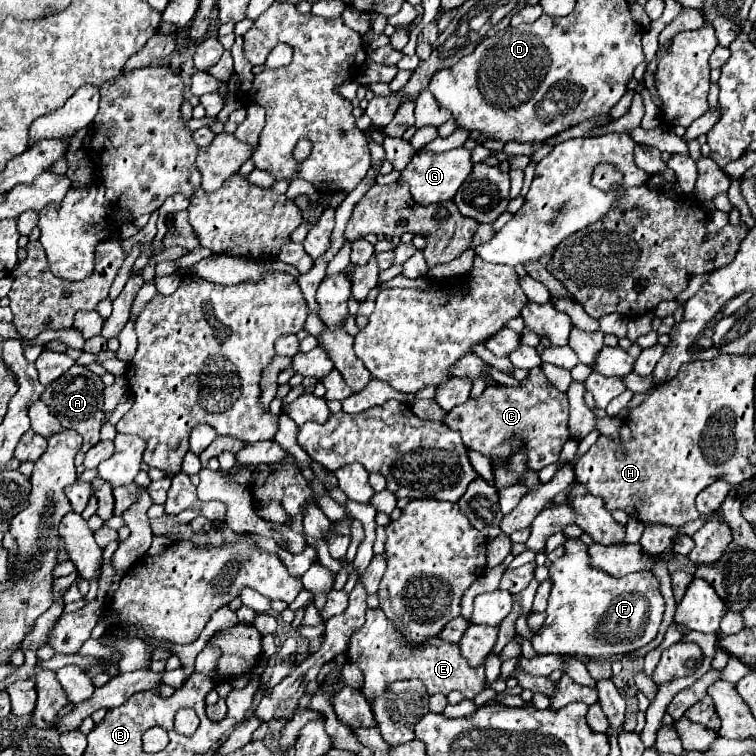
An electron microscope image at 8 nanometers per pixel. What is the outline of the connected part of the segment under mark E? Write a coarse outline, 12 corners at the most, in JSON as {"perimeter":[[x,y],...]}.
{"perimeter":[[379,608],[351,636],[349,658],[367,700],[393,680],[421,678],[429,694],[483,690],[457,644],[411,650]]}

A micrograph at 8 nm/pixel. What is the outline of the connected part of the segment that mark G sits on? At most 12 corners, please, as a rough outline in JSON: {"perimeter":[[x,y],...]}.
{"perimeter":[[471,150],[417,152],[401,178],[417,204],[451,200]]}

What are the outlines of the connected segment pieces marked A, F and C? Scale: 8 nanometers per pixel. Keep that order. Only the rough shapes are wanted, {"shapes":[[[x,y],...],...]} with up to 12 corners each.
{"shapes":[[[75,364],[45,388],[61,426],[99,442],[103,382]],[[567,540],[535,652],[647,646],[665,610],[649,570],[593,570]],[[541,366],[487,386],[443,424],[507,462],[513,440],[539,472],[569,440],[569,402]]]}

